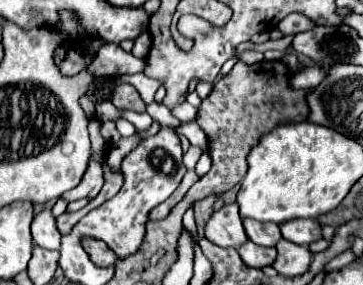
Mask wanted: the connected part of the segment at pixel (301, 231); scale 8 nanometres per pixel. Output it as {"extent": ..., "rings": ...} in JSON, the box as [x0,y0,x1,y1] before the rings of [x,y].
{"extent":[279,218,321,246],"rings":[[[315,218],[289,220],[279,228],[281,228],[281,236],[289,242],[295,242],[295,244],[305,244],[307,246],[307,244],[321,238],[321,224]]]}

